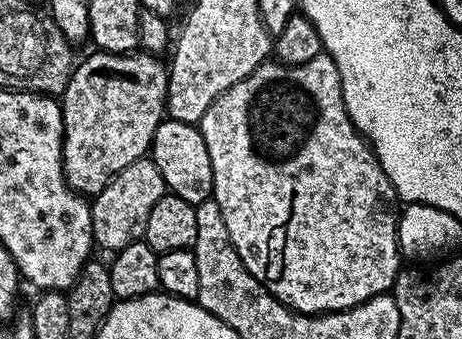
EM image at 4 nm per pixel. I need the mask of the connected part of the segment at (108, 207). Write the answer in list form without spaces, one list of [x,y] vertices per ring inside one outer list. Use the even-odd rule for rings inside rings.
[[[152,158],[131,161],[131,165],[119,172],[92,200],[94,244],[100,250],[102,247],[108,253],[116,253],[127,245],[144,240],[147,217],[151,217],[151,209],[155,209],[166,193],[165,182]]]

